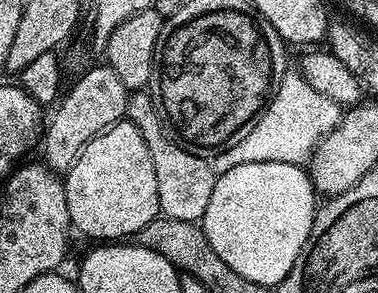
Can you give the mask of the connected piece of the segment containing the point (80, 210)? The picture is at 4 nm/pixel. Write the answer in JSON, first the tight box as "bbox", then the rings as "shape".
{"bbox":[65,121,160,241],"shape":[[[120,121],[110,127],[108,131],[102,131],[97,137],[93,137],[93,141],[89,141],[89,145],[85,145],[85,149],[77,157],[77,161],[65,173],[65,197],[69,205],[69,217],[71,218],[72,228],[76,232],[79,231],[89,238],[95,239],[91,241],[123,241],[128,237],[134,237],[141,229],[145,229],[145,225],[149,225],[149,221],[160,218],[159,198],[157,197],[157,173],[153,173],[153,157],[149,157],[149,149],[145,145],[145,137],[141,137],[141,133],[134,125],[126,121]]]}

